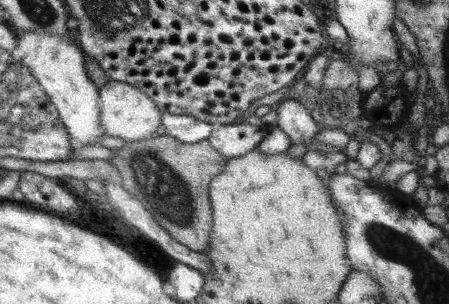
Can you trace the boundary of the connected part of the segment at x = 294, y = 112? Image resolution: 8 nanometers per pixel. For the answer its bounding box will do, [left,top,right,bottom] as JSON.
[276,99,321,144]

